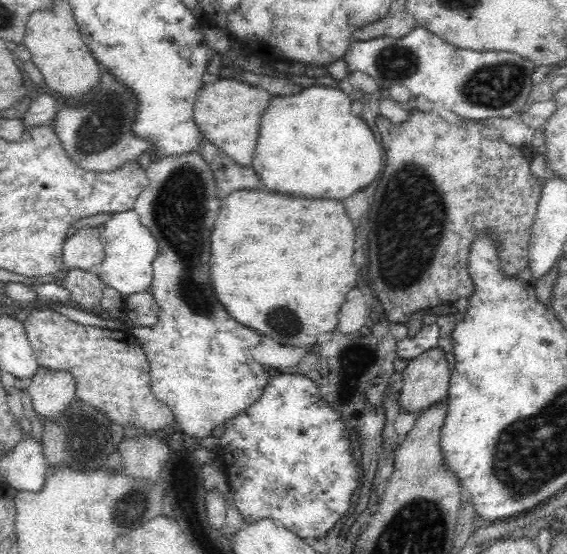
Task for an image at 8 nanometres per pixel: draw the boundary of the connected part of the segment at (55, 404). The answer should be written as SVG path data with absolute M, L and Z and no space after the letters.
M39 366L27 387L38 418L57 419L75 396L76 379L70 372L53 372Z

